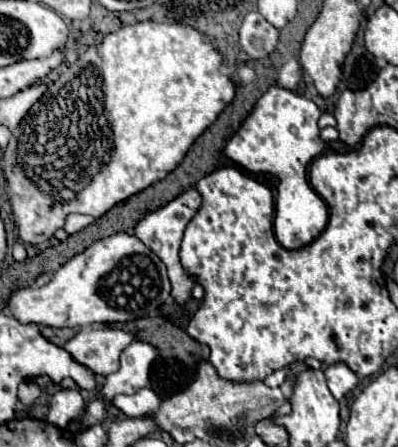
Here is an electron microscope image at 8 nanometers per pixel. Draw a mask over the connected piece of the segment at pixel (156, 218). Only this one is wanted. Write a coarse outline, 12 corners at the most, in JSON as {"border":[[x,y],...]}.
{"border":[[196,189],[148,213],[136,225],[168,267],[172,297],[190,299],[194,279],[180,265],[178,249],[188,221],[200,207]]}

